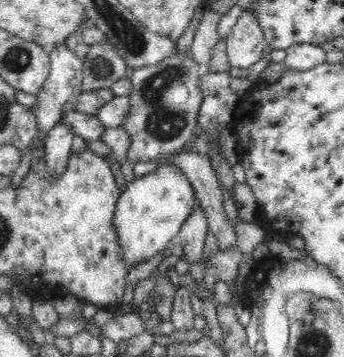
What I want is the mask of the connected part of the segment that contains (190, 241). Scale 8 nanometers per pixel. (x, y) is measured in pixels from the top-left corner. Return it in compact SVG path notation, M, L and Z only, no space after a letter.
M197 205L180 229L184 257L190 264L199 263L205 257L203 249L205 249L207 231L208 221L205 212Z

